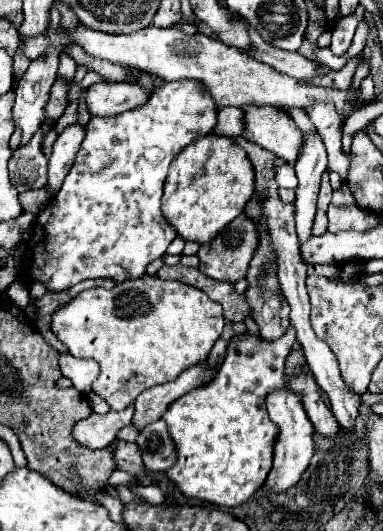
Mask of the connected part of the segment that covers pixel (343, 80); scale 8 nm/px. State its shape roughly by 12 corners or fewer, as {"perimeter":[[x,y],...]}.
{"perimeter":[[363,54],[351,58],[339,72],[309,80],[315,86],[349,88]]}

